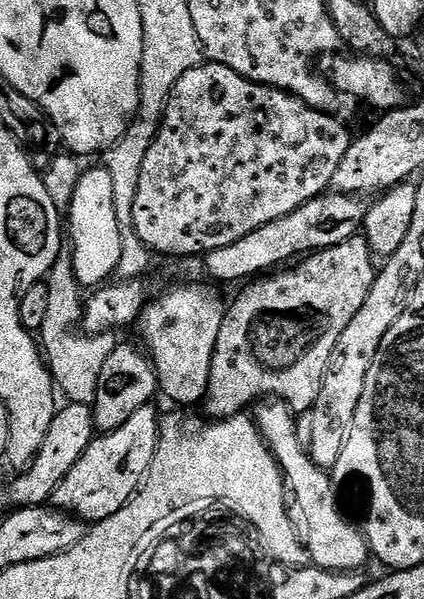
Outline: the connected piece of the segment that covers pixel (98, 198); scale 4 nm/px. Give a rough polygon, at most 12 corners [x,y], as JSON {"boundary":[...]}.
{"boundary":[[85,169],[66,211],[76,278],[99,288],[122,260],[110,172]]}

